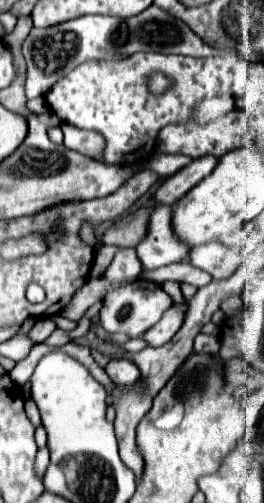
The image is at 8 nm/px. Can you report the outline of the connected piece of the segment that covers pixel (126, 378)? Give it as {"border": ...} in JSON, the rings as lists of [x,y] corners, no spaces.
{"border":[[[112,359],[106,365],[106,373],[114,383],[120,383],[120,385],[134,383],[136,379],[140,379],[140,369],[128,359]]]}

